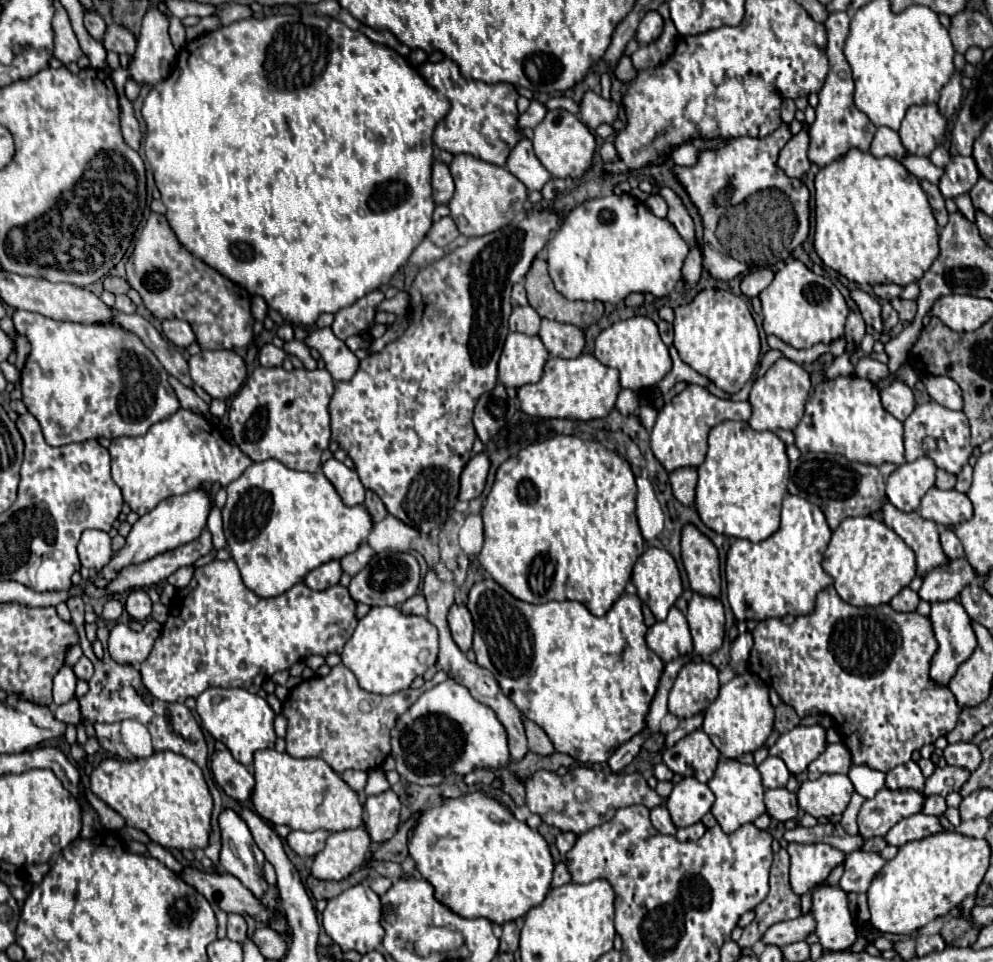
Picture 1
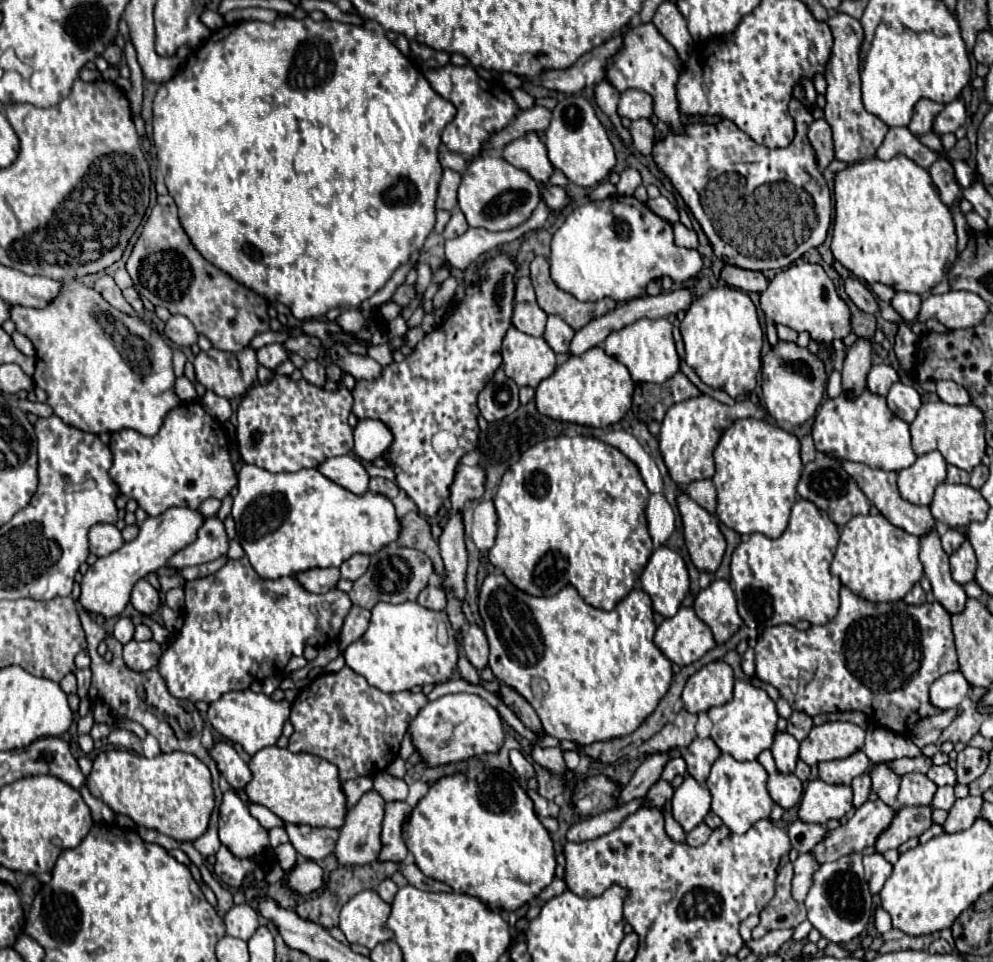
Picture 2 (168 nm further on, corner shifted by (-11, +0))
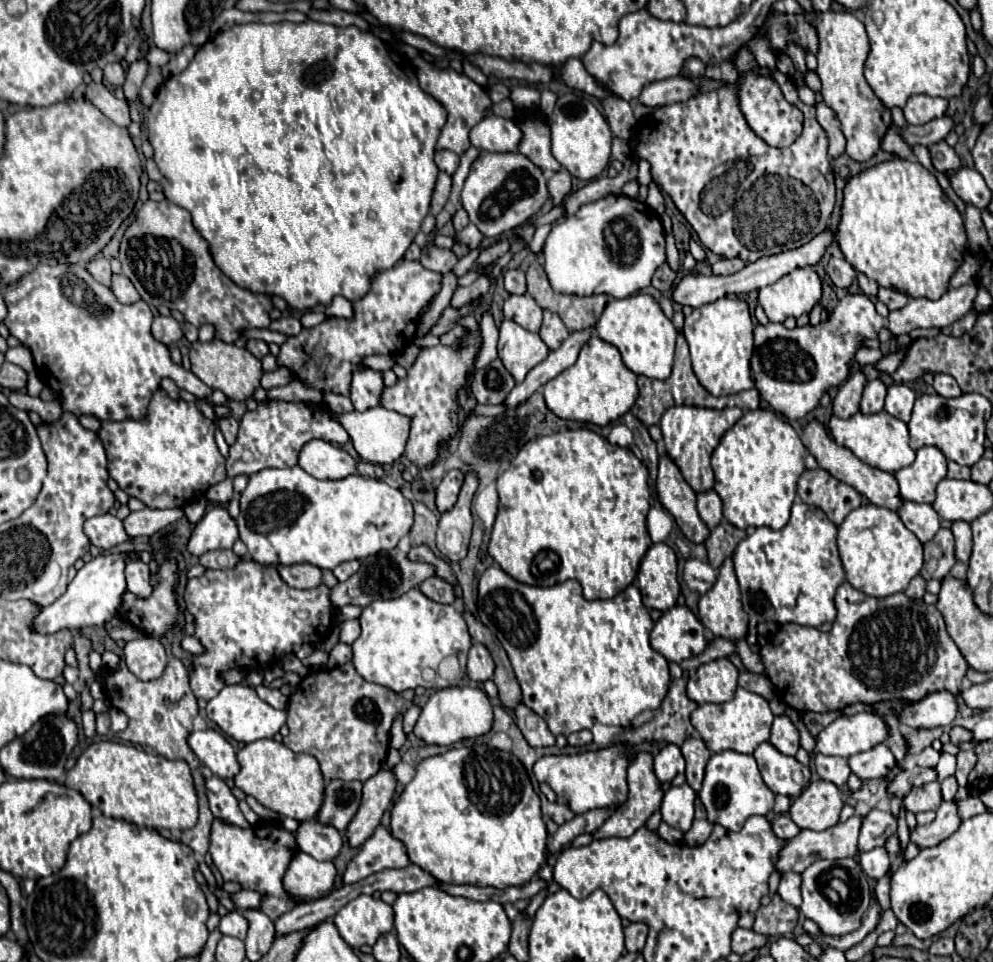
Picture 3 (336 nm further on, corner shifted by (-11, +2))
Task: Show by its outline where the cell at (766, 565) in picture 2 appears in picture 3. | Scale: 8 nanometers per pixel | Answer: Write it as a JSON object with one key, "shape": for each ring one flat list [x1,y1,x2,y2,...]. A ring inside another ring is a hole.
{"shape":[[797,500,789,522,779,532,761,526,737,546,733,554,735,574,745,612,751,616,751,626,759,622,821,626,835,620,833,598,845,580,835,536,837,526,819,508]]}

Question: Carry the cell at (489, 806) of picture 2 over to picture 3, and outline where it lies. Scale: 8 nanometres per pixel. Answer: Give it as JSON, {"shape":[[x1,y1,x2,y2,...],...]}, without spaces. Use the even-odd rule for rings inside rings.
{"shape":[[475,738,469,748,467,744,463,744,461,748,451,748,445,754,437,754,437,756,429,756,425,758,415,772,415,778,405,784,403,792,395,798,393,802,393,810,391,810,391,824,389,830,393,834,393,838,401,840,405,844,409,862,421,866,423,870,427,870,429,874,433,874,437,880,441,880,443,884,473,884,473,886,493,886,493,888,507,888,507,886,521,886,525,882,529,882,537,870,541,868,541,864,545,862,545,844,547,844,547,828,545,822,541,818,541,800,535,794,531,780,527,776,525,766,519,762,517,756,513,756,511,752,505,750,497,750,493,746,489,746,483,738]]}

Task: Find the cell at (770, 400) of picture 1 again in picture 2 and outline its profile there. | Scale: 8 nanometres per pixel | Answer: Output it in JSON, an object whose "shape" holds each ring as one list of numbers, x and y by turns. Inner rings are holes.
{"shape":[[779,342,767,356,763,356,761,390,763,402,771,418,777,422,789,422,791,426,805,424,813,418,817,406,823,400,827,386,827,374,823,362,807,348,799,348,795,342]]}

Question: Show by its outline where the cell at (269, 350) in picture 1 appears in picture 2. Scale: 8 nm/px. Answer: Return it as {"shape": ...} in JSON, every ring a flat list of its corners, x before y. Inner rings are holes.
{"shape":[[269,344,257,350,257,360,269,370,275,370,279,364,289,360,289,352,285,350,283,344]]}

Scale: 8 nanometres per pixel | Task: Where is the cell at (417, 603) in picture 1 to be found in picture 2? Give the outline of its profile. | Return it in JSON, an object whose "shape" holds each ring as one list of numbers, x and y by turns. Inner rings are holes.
{"shape":[[427,586,425,590,421,590,417,602,431,610,445,610,445,604,447,604,445,592,439,586]]}

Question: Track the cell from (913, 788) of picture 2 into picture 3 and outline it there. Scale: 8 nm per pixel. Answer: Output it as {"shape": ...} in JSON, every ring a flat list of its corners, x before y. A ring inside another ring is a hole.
{"shape":[[929,782,919,788,913,788,911,794,903,800,903,808,911,810,913,814,925,810,937,810,941,806,941,786,939,782]]}

